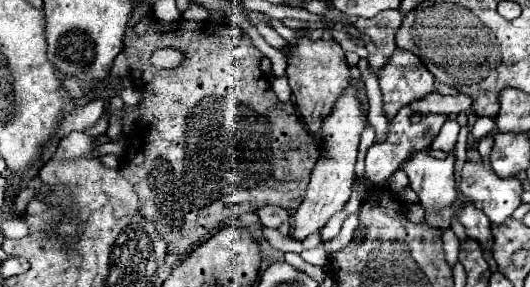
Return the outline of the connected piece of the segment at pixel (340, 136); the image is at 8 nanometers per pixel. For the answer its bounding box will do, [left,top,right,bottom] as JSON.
[292,80,368,240]

